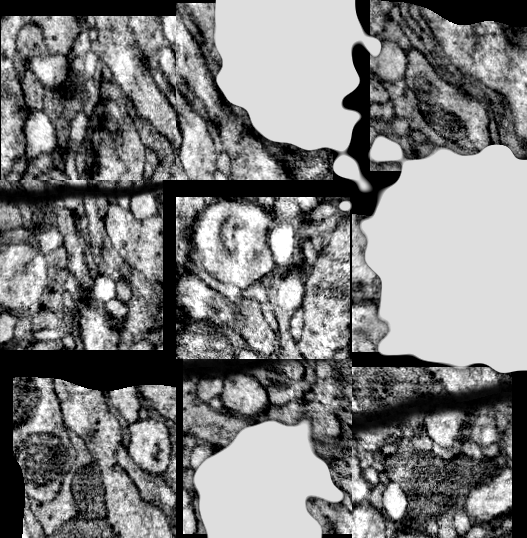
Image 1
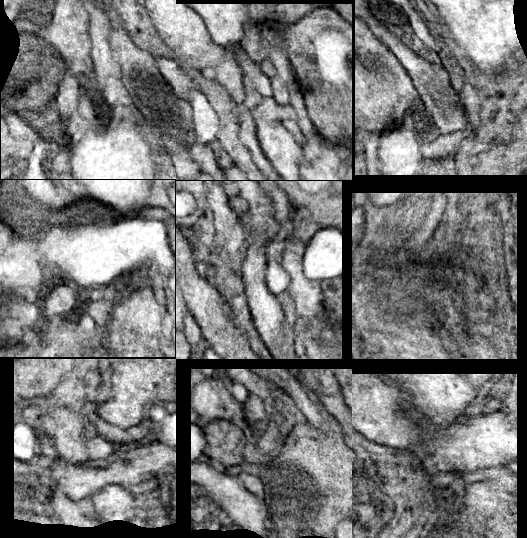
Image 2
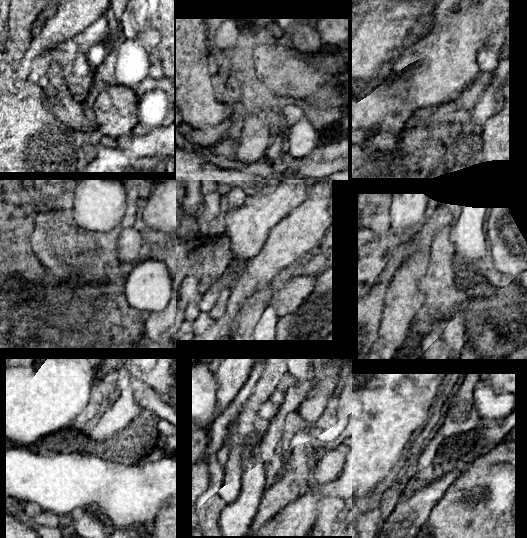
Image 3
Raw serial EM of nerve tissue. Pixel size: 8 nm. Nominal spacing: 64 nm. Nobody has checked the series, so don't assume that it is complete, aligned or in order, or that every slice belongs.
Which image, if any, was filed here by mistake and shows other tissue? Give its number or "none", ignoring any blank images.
none

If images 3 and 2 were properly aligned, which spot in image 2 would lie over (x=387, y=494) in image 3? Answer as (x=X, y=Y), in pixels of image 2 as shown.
(x=459, y=70)

